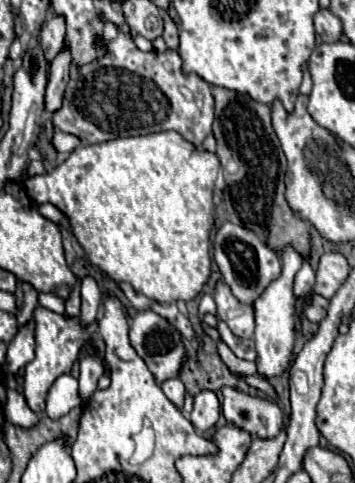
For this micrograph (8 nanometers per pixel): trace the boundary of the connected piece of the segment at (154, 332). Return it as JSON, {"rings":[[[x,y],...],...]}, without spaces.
{"rings":[[[152,309],[134,311],[134,313],[130,313],[128,321],[130,321],[130,333],[128,333],[130,335],[130,345],[136,349],[140,359],[144,359],[144,363],[148,365],[156,383],[160,385],[160,383],[164,383],[172,377],[178,377],[180,371],[182,371],[182,365],[188,359],[180,331],[168,319],[154,313]]]}

